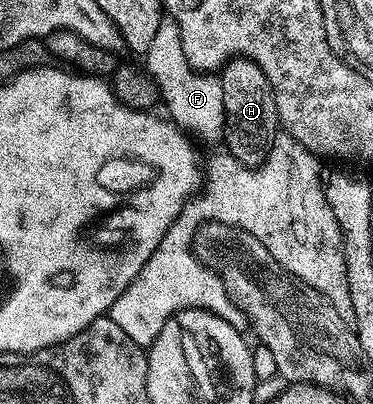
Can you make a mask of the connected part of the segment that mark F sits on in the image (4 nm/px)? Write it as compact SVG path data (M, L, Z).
M162 19L159 31L151 47L143 55L144 68L151 74L161 92L163 105L169 108L168 116L173 124L199 137L213 141L225 131L225 112L223 111L223 87L216 72L193 69L183 53L181 29L172 19Z

